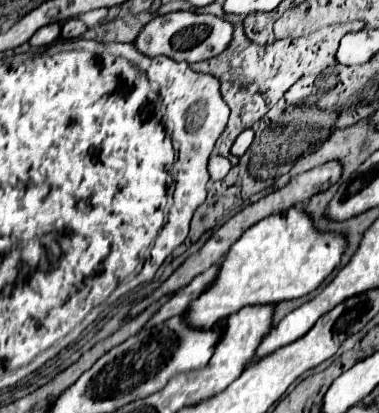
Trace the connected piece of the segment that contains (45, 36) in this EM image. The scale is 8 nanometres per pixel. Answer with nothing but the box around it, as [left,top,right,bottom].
[30,24,60,46]

